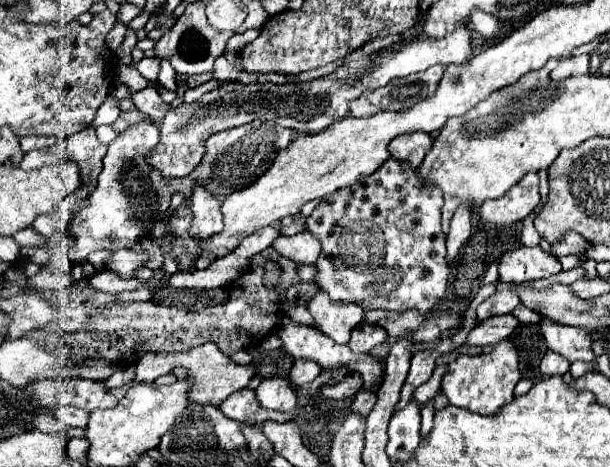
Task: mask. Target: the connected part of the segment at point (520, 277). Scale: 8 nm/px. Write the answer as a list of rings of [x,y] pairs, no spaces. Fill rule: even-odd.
[[[518,247],[504,251],[498,261],[500,283],[526,283],[540,277],[550,277],[562,267],[554,255],[544,253],[540,247]]]

